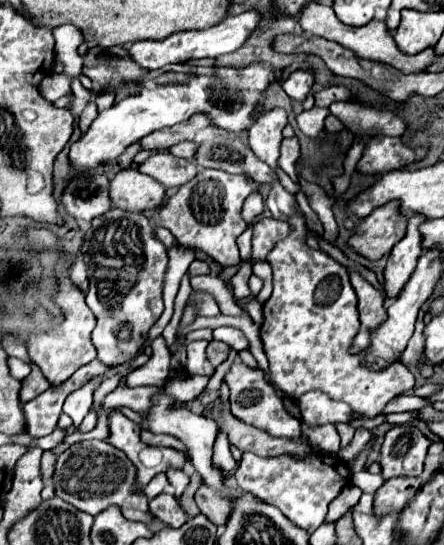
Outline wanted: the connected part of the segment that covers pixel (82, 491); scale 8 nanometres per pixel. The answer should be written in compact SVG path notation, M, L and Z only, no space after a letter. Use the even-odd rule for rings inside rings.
M84 440L66 448L58 456L52 482L58 498L62 498L64 502L72 504L74 508L86 514L96 516L108 506L118 506L124 518L128 520L140 520L148 526L154 520L154 516L148 512L146 496L130 492L136 482L136 468L132 466L132 462L126 458L124 452L116 450L104 440Z

